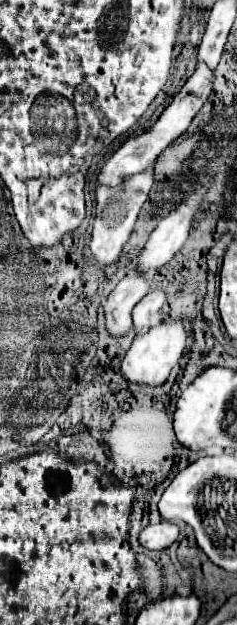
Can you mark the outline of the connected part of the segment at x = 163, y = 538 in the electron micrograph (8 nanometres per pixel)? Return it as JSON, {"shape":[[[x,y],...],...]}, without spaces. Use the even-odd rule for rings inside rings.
{"shape":[[[168,522],[146,526],[140,532],[140,544],[146,550],[164,550],[172,542],[176,542],[176,538],[178,538],[178,526],[176,524],[168,524]]]}

